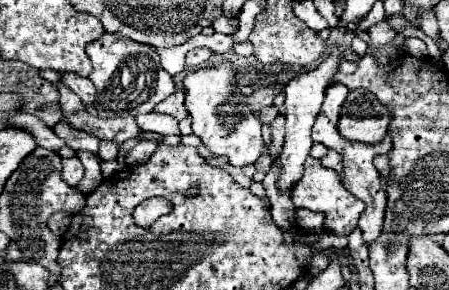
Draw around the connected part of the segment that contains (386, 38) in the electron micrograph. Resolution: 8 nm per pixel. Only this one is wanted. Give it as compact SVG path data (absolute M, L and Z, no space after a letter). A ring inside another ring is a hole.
M383 21L383 23L371 25L369 35L371 35L371 41L375 43L375 47L381 47L381 45L391 43L395 39L395 29L387 21Z

